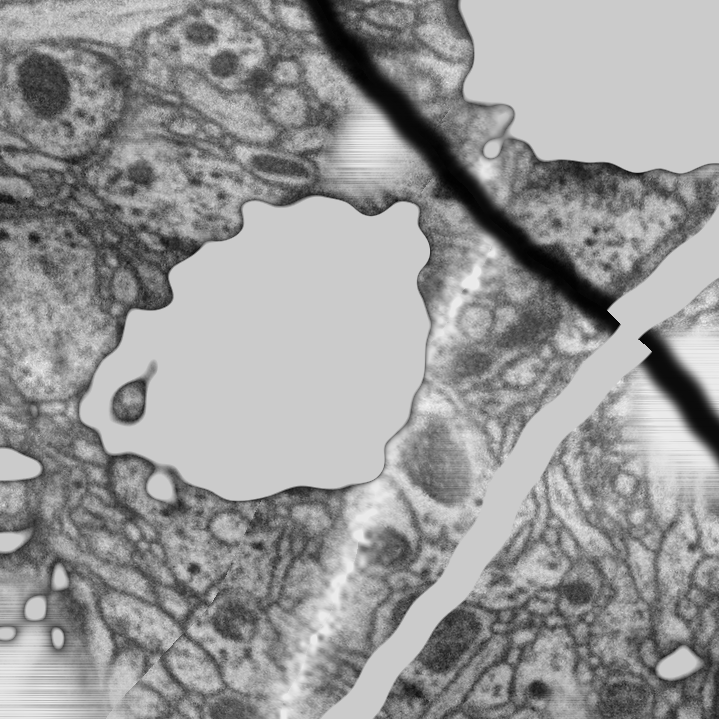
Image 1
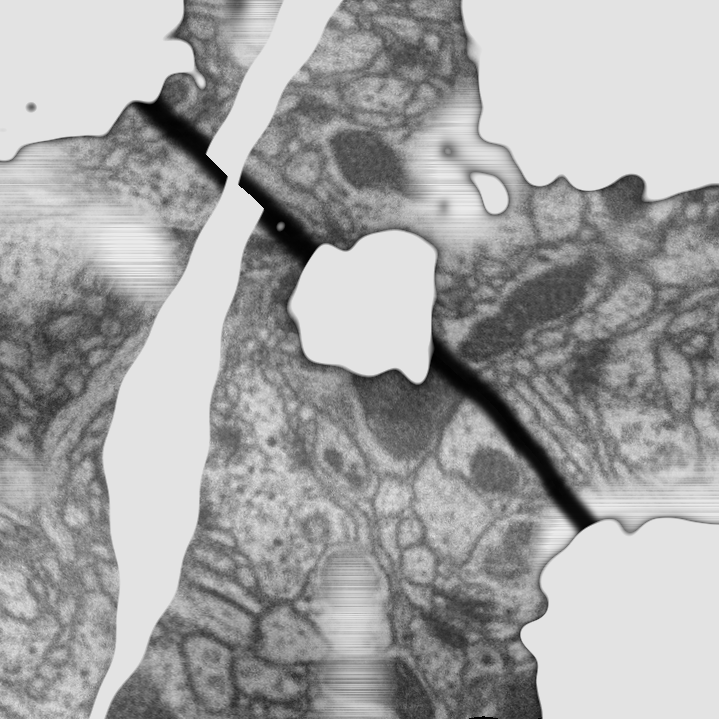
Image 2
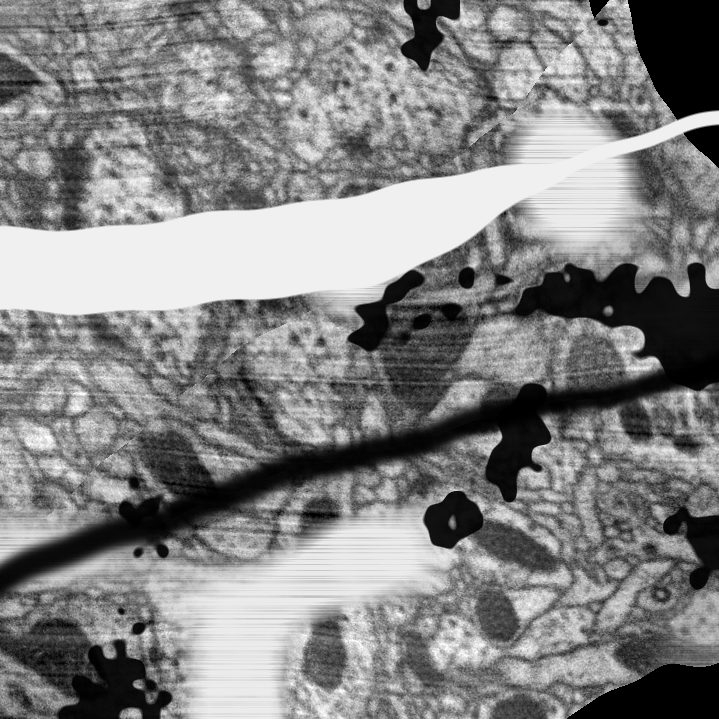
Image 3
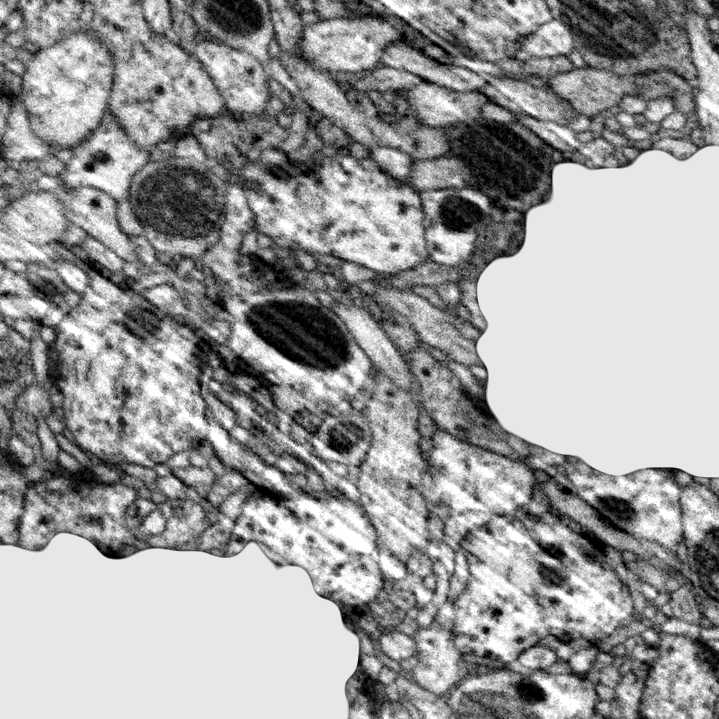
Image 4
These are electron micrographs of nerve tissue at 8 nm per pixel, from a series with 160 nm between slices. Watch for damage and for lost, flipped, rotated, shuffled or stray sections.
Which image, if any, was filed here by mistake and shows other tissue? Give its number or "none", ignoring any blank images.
none

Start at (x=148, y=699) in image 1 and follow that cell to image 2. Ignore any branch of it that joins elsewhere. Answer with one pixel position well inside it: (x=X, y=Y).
(x=263, y=682)

